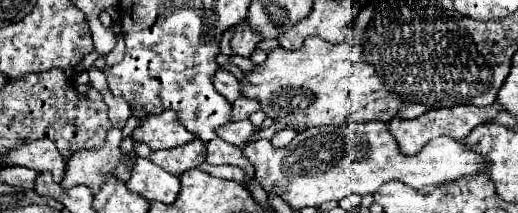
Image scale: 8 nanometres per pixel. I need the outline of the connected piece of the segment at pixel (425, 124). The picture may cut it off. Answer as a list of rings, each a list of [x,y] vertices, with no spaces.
[[[493,103],[489,107],[475,107],[475,105],[459,105],[459,107],[449,107],[449,109],[433,109],[427,111],[415,119],[395,119],[389,123],[389,131],[395,137],[399,151],[405,155],[417,153],[427,141],[435,139],[435,137],[453,137],[455,141],[461,141],[463,137],[467,137],[467,133],[471,133],[471,129],[475,129],[475,125],[481,123],[489,123],[497,113],[499,113],[499,105]]]

